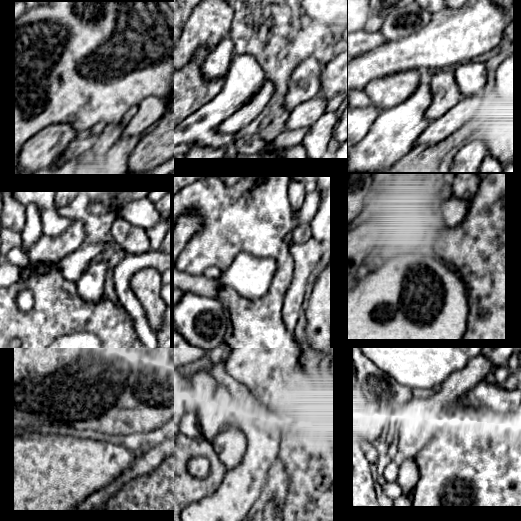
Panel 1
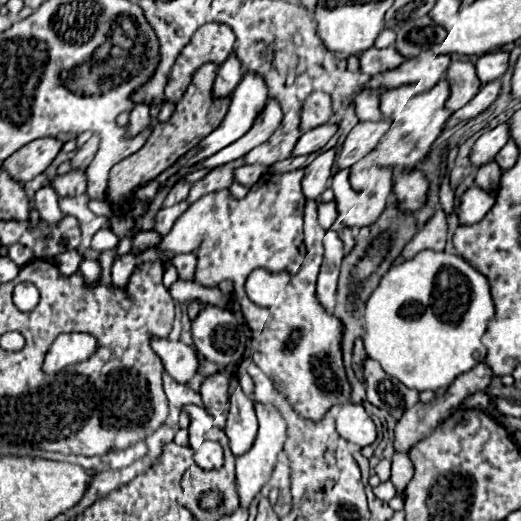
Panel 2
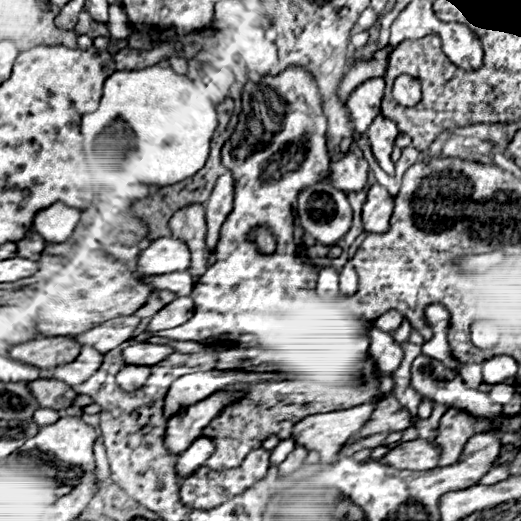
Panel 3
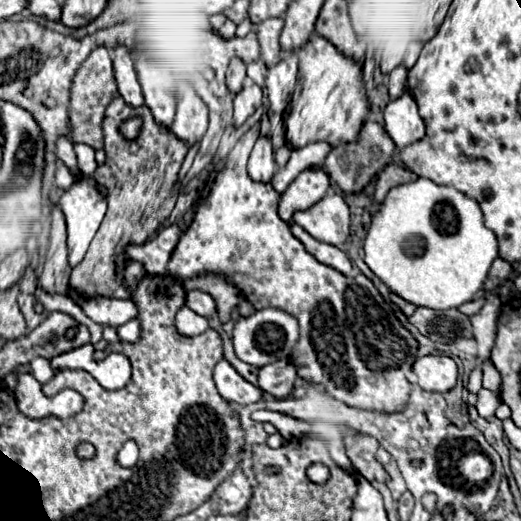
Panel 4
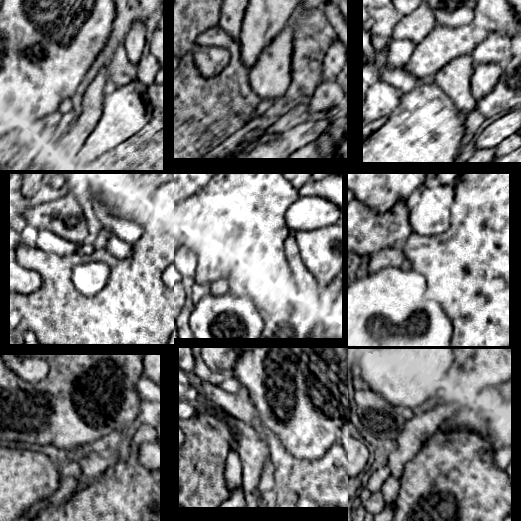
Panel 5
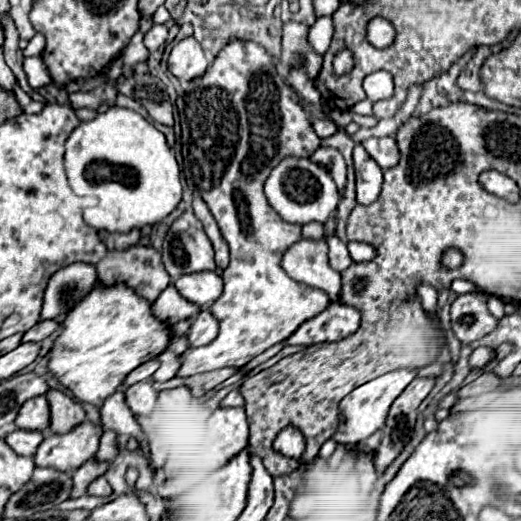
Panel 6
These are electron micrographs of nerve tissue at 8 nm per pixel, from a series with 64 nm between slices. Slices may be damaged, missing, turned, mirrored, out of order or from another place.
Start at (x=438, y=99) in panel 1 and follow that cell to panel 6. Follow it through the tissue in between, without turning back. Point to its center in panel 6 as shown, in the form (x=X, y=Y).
(x=65, y=412)

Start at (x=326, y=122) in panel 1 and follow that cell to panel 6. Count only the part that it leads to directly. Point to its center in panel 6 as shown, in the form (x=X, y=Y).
(x=204, y=328)

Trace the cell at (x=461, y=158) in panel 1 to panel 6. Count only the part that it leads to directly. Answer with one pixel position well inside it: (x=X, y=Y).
(x=4, y=365)

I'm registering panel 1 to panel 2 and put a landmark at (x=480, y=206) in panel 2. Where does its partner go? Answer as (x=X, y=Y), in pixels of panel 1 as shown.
(x=450, y=209)

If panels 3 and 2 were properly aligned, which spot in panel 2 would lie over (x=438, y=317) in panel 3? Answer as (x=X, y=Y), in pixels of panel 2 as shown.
(x=71, y=291)

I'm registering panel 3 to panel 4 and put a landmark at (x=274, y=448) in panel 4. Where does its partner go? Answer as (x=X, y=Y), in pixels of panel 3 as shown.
(x=413, y=140)

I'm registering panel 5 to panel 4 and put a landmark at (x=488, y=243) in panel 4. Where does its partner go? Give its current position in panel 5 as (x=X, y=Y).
(x=445, y=364)

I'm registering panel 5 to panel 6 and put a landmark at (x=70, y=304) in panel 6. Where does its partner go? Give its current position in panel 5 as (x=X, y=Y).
(x=428, y=196)

